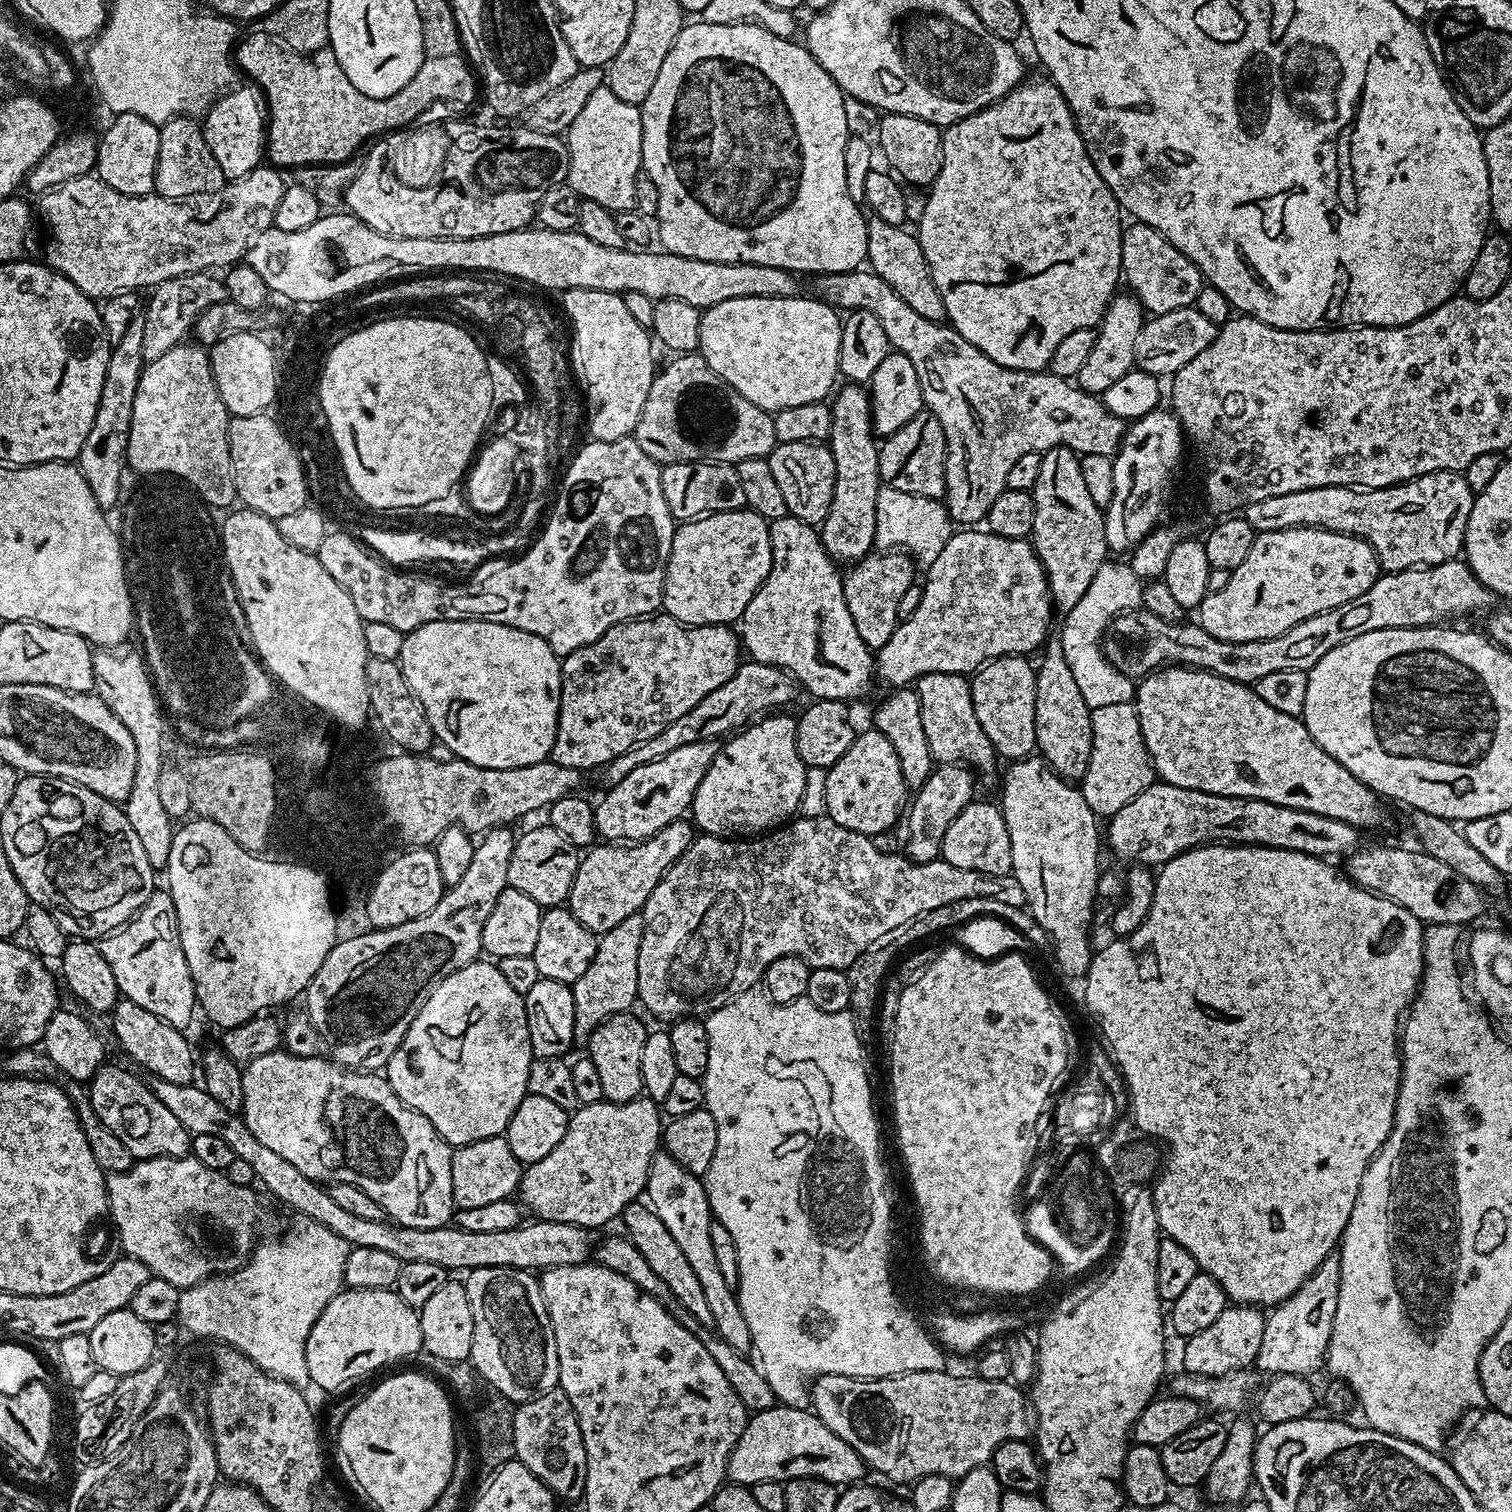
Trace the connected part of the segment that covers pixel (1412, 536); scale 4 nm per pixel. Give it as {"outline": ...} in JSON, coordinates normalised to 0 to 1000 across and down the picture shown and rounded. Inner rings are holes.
{"outline":[[[946,312],[939,315],[937,317],[931,317],[929,320],[923,320],[921,323],[906,323],[900,324],[898,323],[886,323],[885,321],[877,321],[876,323],[867,323],[866,324],[858,324],[856,327],[845,327],[843,329],[837,329],[835,332],[829,332],[822,337],[821,341],[827,345],[827,348],[831,353],[842,352],[843,351],[851,351],[851,349],[876,349],[880,352],[887,352],[891,354],[899,354],[903,357],[909,364],[910,371],[915,378],[927,378],[931,376],[943,376],[946,373],[953,373],[957,370],[964,370],[966,367],[968,361],[968,354],[972,343],[975,326],[970,319],[970,316],[966,312]]]}

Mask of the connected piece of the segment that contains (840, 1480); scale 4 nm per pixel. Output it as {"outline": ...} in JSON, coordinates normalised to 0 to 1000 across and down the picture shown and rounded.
{"outline":[[[514,930],[495,936],[491,951],[488,951],[481,965],[480,976],[483,981],[493,983],[510,979],[521,980],[531,976],[554,983],[563,983],[572,978],[571,974],[573,969],[565,956],[560,956],[560,954],[546,944],[539,934],[531,931]]]}

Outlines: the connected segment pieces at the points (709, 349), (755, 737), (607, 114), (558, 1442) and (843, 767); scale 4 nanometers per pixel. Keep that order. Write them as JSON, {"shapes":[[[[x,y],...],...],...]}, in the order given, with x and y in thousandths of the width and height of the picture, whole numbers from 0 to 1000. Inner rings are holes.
{"shapes":[[[[531,194],[517,197],[483,197],[483,200],[466,204],[463,210],[462,235],[466,236],[470,245],[488,258],[491,263],[511,274],[518,270],[544,265],[551,259],[550,253],[554,251],[557,209],[550,201],[542,197],[536,198],[534,198]]],[[[506,473],[478,490],[458,528],[456,540],[464,551],[477,554],[505,552],[527,539],[534,509],[528,499],[526,476],[516,473]]],[[[397,57],[390,62],[388,70],[380,78],[380,81],[376,83],[374,88],[374,95],[376,96],[376,124],[383,128],[384,132],[396,134],[396,136],[401,136],[402,140],[407,142],[408,140],[417,140],[420,138],[419,134],[419,120],[421,116],[424,116],[425,109],[425,78],[423,71],[417,67],[411,67],[405,62],[401,57]]],[[[370,917],[362,921],[356,921],[353,926],[346,927],[340,935],[341,965],[347,968],[353,976],[365,986],[365,989],[373,992],[383,993],[388,983],[388,956],[385,954],[385,946],[377,930],[377,925]]],[[[579,483],[569,483],[563,489],[562,496],[546,510],[546,540],[554,546],[560,546],[560,549],[577,553],[588,550],[595,540],[596,542],[599,532],[598,524],[597,507],[594,507],[594,499],[589,493],[589,488]]]]}

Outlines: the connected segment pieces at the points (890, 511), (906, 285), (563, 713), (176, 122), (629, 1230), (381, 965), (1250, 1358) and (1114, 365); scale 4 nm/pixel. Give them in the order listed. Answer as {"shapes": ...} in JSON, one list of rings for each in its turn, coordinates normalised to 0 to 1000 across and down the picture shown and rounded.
{"shapes":[[[[583,321],[581,324],[581,337],[578,348],[580,363],[599,365],[606,374],[613,374],[618,372],[618,369],[620,369],[620,366],[623,366],[630,351],[631,345],[627,342],[624,330],[599,327],[599,324],[591,324],[587,321]]],[[[577,143],[574,146],[574,171],[573,177],[587,187],[589,192],[599,200],[610,210],[613,212],[626,212],[626,200],[623,200],[623,194],[620,194],[620,189],[618,189],[618,184],[615,176],[612,173],[612,168],[610,168],[606,154],[600,153],[600,150],[583,147],[583,144]]],[[[432,406],[423,410],[415,410],[403,417],[401,417],[401,419],[398,419],[398,422],[396,422],[396,425],[390,425],[390,427],[385,427],[372,435],[370,440],[369,483],[366,488],[364,502],[367,505],[384,509],[394,507],[396,509],[397,507],[401,507],[404,503],[414,499],[417,495],[421,495],[423,492],[426,492],[429,489],[432,489],[435,485],[438,485],[438,483],[440,483],[440,480],[443,480],[443,478],[448,478],[448,475],[451,475],[451,472],[454,472],[454,470],[459,470],[459,467],[462,467],[462,464],[464,464],[464,462],[467,462],[467,459],[472,459],[472,456],[475,456],[475,454],[479,452],[482,448],[485,448],[485,446],[489,442],[490,438],[491,424],[489,420],[481,413],[458,413],[456,414],[449,413],[448,411],[441,406]]],[[[116,77],[105,83],[105,85],[103,129],[108,130],[111,132],[124,132],[144,127],[148,124],[149,117],[147,115],[147,110],[144,110],[142,102],[139,102],[135,85],[128,77]]],[[[419,795],[413,799],[411,809],[415,819],[425,829],[425,832],[427,832],[427,835],[433,839],[433,843],[435,843],[435,845],[438,845],[438,848],[443,851],[443,856],[446,856],[446,858],[448,858],[448,861],[451,861],[451,864],[454,864],[454,866],[456,866],[456,869],[459,869],[459,872],[462,872],[464,877],[472,879],[472,871],[470,870],[464,850],[459,843],[459,839],[454,833],[454,829],[451,829],[448,821],[446,821],[443,813],[440,813],[438,806],[435,806],[434,801],[428,796]]],[[[336,546],[323,548],[317,554],[317,558],[316,556],[308,578],[306,578],[306,581],[294,589],[294,593],[290,599],[287,599],[287,602],[284,602],[284,604],[266,610],[266,612],[246,614],[231,622],[223,621],[200,659],[204,675],[214,687],[216,698],[222,704],[236,708],[253,707],[261,694],[263,694],[266,687],[269,687],[269,681],[271,681],[274,673],[276,673],[276,668],[282,665],[286,655],[298,644],[313,637],[318,632],[319,612],[321,612],[321,607],[324,607],[327,597],[336,587],[337,565],[341,559],[341,553],[339,550]]],[[[813,864],[806,869],[801,877],[798,880],[785,884],[783,889],[783,905],[786,910],[813,910],[817,907],[827,905],[832,898],[832,893],[835,893],[835,880],[836,879],[837,868],[831,864]]],[[[739,194],[735,196],[733,203],[730,204],[730,210],[726,215],[725,226],[721,231],[721,237],[713,245],[710,251],[718,259],[729,261],[742,250],[742,247],[749,245],[751,240],[750,229],[753,229],[753,221],[755,221],[755,216],[758,211],[757,203],[748,194]]]]}

